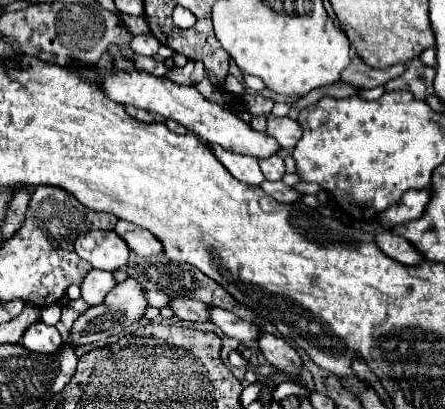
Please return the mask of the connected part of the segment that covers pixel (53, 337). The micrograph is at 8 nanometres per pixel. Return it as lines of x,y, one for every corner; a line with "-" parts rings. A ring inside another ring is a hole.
41,321
41,323
31,325
31,327
25,331
21,343
23,343
23,347
29,349
29,351
49,355
49,353
57,353
57,349
61,349
63,339
61,339
57,327
47,327
47,325

